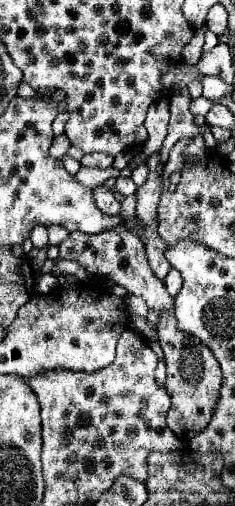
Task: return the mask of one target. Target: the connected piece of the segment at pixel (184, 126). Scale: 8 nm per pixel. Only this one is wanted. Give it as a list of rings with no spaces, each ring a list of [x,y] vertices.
[[[180,90],[172,96],[172,104],[170,104],[170,124],[168,124],[168,136],[164,140],[164,146],[160,150],[160,162],[162,162],[162,168],[166,166],[168,162],[168,154],[172,150],[172,146],[182,140],[182,138],[196,138],[196,136],[202,136],[206,146],[208,148],[216,148],[216,140],[210,132],[210,126],[204,126],[204,128],[198,128],[196,122],[194,122],[194,116],[192,112],[188,110],[188,104],[190,104],[190,96],[188,96],[188,90]]]

